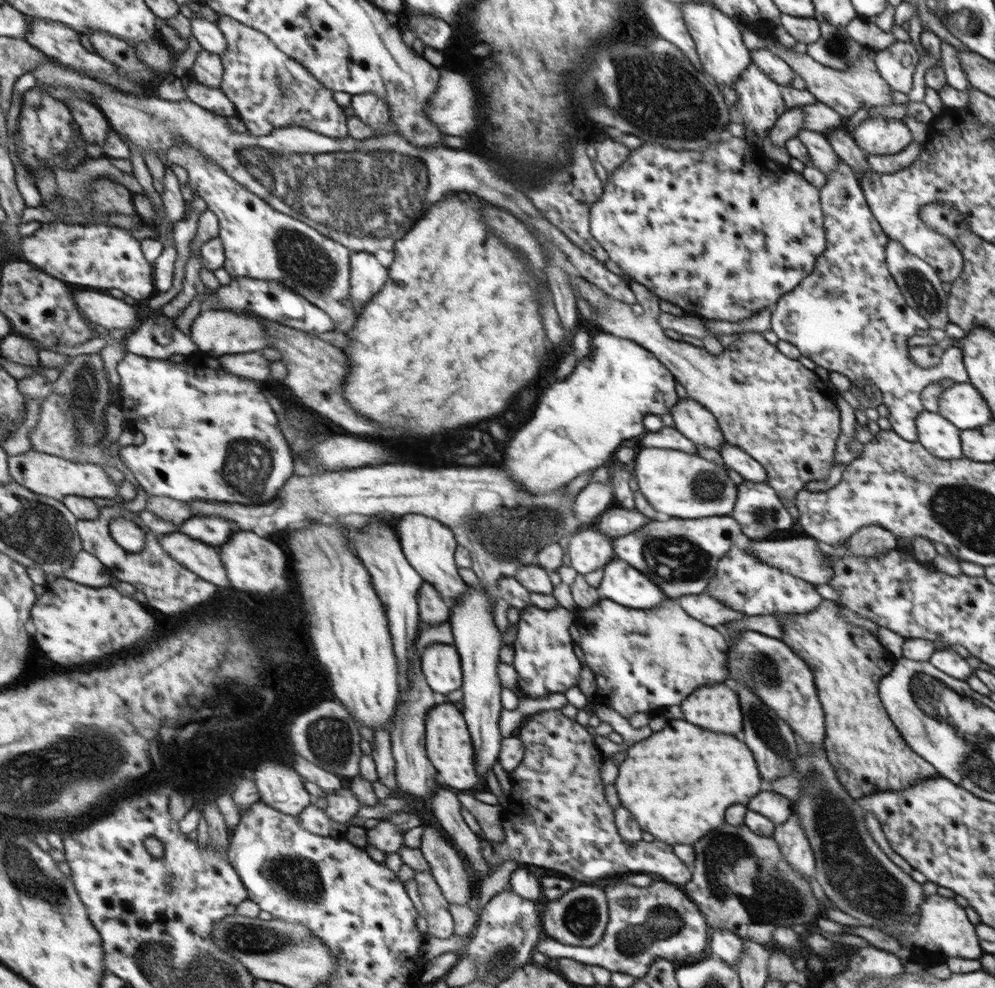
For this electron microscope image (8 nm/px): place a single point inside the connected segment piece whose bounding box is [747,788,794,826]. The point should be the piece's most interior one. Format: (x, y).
(778, 808)

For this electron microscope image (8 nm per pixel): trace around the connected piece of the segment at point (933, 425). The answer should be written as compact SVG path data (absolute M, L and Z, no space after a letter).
M922 412L917 419L917 432L920 434L917 441L934 456L944 460L958 460L964 456L961 429L940 412Z

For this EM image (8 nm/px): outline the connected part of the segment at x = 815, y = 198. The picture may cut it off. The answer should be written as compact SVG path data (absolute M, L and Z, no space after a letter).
M728 136L720 143L711 145L704 151L686 151L666 149L661 145L642 144L633 152L618 170L608 174L608 179L603 182L604 191L600 200L590 207L590 232L606 250L612 262L620 266L620 270L628 274L630 280L644 285L649 291L679 306L688 315L710 320L726 320L726 322L740 322L754 316L762 308L771 308L782 298L782 295L794 291L814 270L816 260L826 250L824 238L824 224L822 224L822 208L820 208L820 192L810 182L802 180L802 174L796 171L788 174L772 172L766 168L766 160L758 158L758 154L744 142L743 137Z

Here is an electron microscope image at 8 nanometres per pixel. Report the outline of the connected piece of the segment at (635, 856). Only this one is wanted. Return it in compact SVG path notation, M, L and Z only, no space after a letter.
M560 709L542 710L533 714L517 732L524 743L524 758L516 769L510 774L512 789L503 801L504 841L496 843L480 837L482 856L486 864L492 869L502 866L503 861L516 860L522 866L536 864L544 868L552 868L558 872L566 872L582 882L594 882L600 878L610 878L624 872L648 873L654 877L664 879L680 888L693 878L694 871L685 861L680 860L673 851L673 845L660 840L644 842L643 839L634 843L624 842L620 833L616 832L614 824L614 808L606 802L604 796L604 781L600 780L600 766L602 754L596 748L594 738L580 726L578 722L560 714Z

